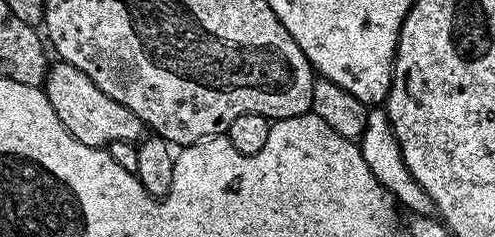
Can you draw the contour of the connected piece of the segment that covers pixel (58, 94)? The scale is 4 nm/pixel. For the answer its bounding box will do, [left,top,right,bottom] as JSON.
[45,61,144,148]

